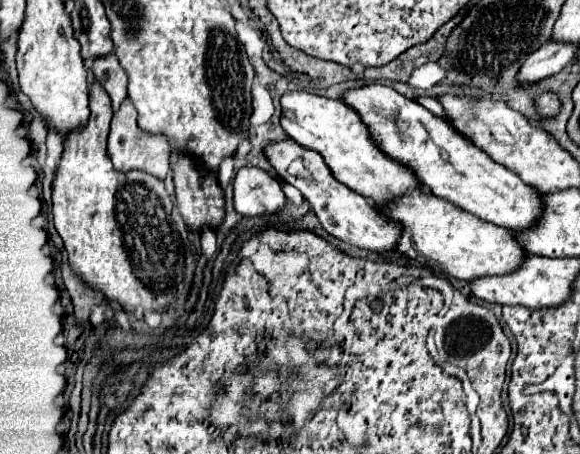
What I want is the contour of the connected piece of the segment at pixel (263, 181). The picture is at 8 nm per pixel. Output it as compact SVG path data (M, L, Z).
M242 167L234 179L234 207L244 217L278 213L286 205L284 191L270 173L258 167Z

